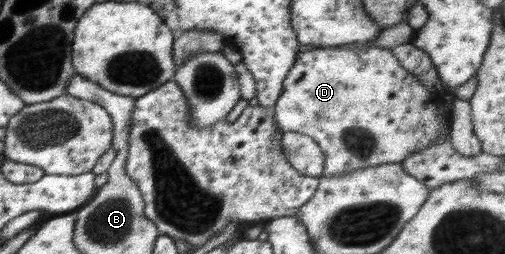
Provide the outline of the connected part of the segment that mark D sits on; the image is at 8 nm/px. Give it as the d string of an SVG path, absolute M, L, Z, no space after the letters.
M317 48L298 54L284 79L283 91L272 108L274 121L283 133L291 131L307 135L321 147L325 155L323 177L341 177L356 169L399 163L429 148L437 137L445 134L438 107L447 95L428 90L418 77L399 63L389 48Z

